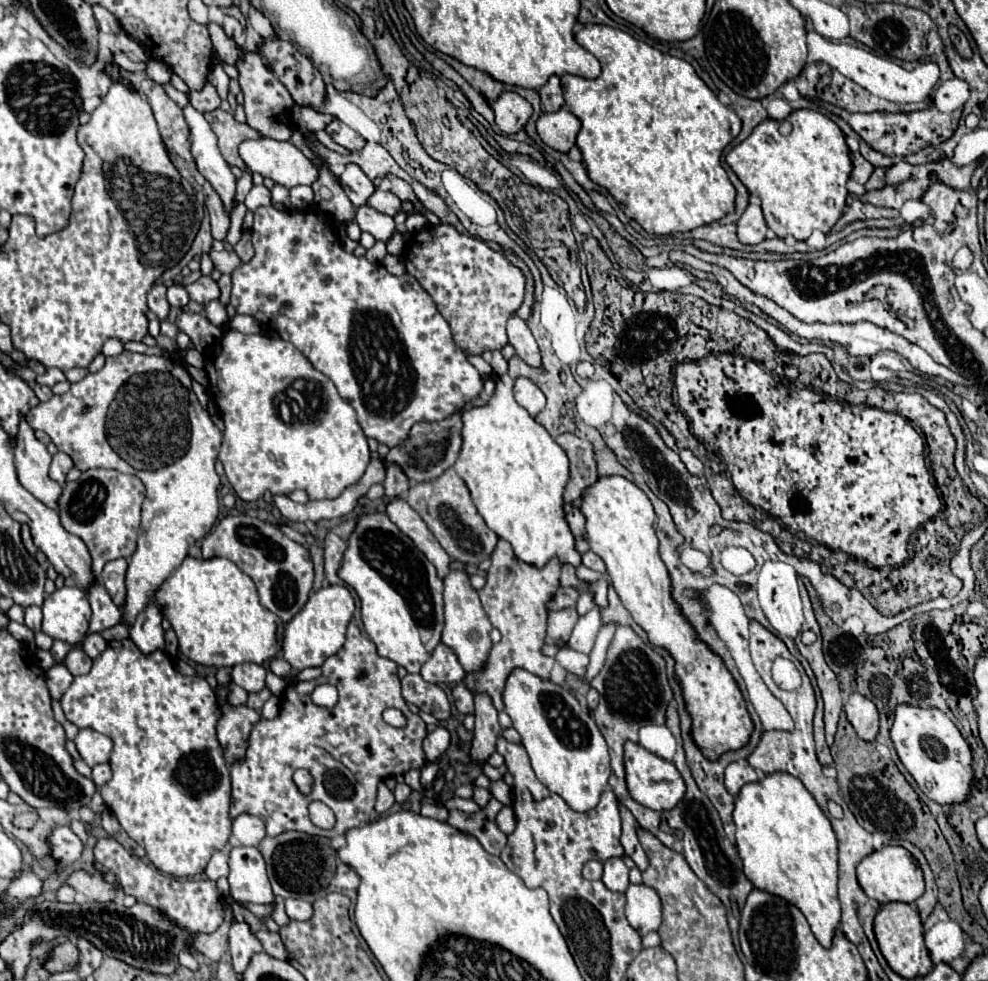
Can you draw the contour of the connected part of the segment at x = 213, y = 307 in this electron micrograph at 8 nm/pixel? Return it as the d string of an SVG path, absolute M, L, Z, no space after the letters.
M218 299L210 301L210 303L206 305L204 313L206 313L206 317L210 319L210 323L214 323L216 327L224 327L224 325L228 323L228 315L226 315L226 309L224 309L224 305L222 305Z

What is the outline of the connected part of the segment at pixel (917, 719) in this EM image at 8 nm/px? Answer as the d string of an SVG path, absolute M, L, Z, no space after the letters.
M908 703L896 705L894 723L890 727L890 739L894 743L894 749L896 749L902 765L906 767L906 771L912 775L912 779L916 781L916 785L928 799L932 799L936 803L948 803L948 805L962 803L968 799L970 785L972 785L972 753L970 753L968 743L956 729L956 725L948 719L948 715L944 715L944 711L940 711L936 707L924 709L924 707L916 707L916 705L908 705Z

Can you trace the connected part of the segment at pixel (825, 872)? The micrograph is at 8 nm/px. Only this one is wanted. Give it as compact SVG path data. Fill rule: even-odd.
M768 773L762 775L754 783L746 783L734 799L734 813L736 825L736 849L744 865L744 875L754 883L756 889L768 891L778 895L792 905L796 905L804 917L808 919L814 937L820 945L830 947L832 937L840 927L840 903L838 903L838 841L832 831L828 817L818 807L812 793L804 787L804 783L790 773Z

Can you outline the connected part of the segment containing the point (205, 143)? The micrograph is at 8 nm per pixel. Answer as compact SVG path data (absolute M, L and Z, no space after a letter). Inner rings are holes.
M192 105L184 107L184 117L190 127L190 151L194 163L198 171L210 181L214 191L220 195L226 211L230 211L234 207L236 177L232 175L228 163L218 149L218 139L210 129L210 123L206 119L200 119L200 113Z

